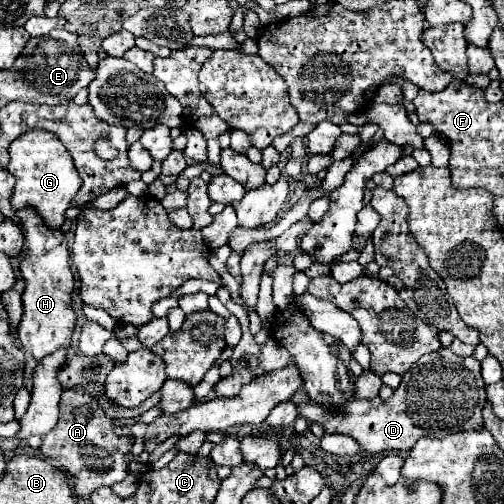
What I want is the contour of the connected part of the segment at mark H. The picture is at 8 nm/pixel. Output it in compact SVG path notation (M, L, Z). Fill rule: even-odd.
M33 207L17 209L15 215L21 221L25 237L25 255L19 257L19 271L25 279L23 291L23 319L19 323L17 335L21 345L31 351L39 361L41 357L71 345L71 333L75 327L75 313L71 309L73 273L69 265L67 239L59 229L49 229L37 215Z

